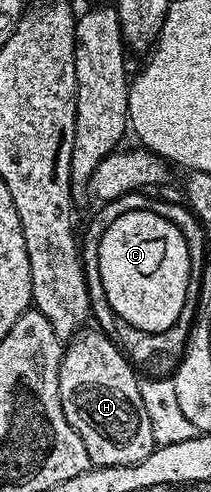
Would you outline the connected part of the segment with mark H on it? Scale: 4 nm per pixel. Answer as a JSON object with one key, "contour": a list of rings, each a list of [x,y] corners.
{"contour":[[[82,330],[68,340],[59,365],[63,417],[79,433],[89,462],[96,467],[130,467],[156,450],[151,417],[143,405],[138,372],[108,334]]]}

